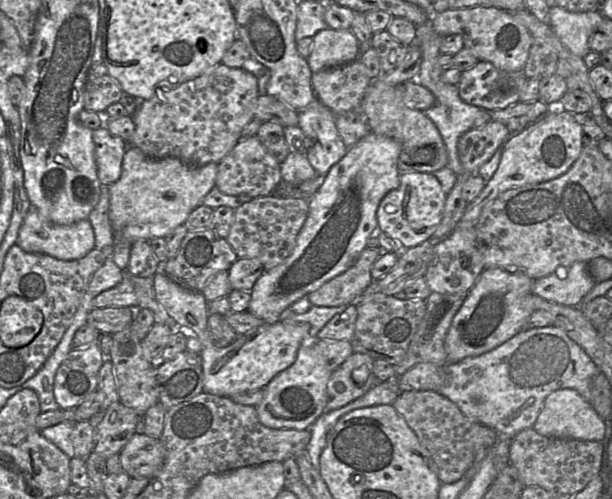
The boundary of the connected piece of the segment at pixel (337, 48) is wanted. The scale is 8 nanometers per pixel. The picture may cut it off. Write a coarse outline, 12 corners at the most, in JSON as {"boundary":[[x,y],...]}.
{"boundary":[[350,29],[319,31],[307,63],[312,73],[358,59]]}

